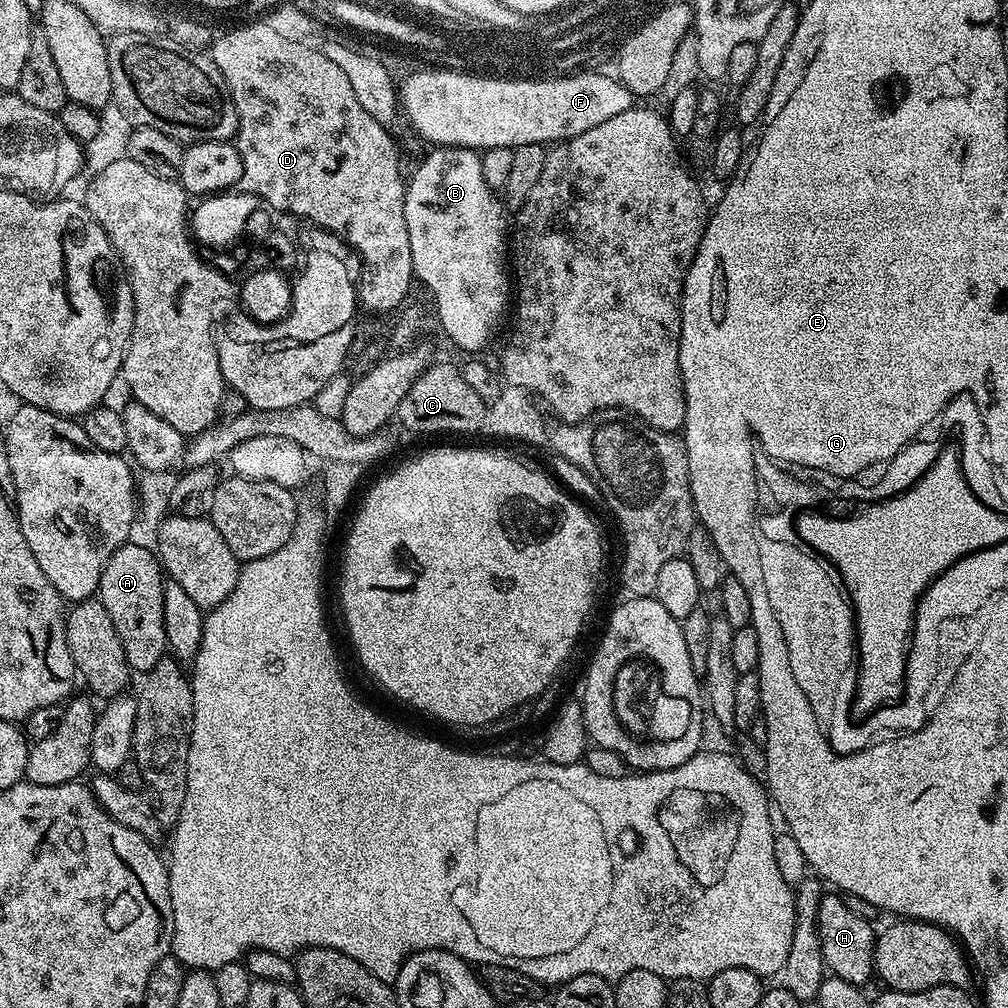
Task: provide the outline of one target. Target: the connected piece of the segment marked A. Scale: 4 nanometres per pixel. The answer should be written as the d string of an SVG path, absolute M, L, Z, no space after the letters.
M129 542L112 552L111 558L102 570L102 578L98 589L98 599L106 606L106 614L110 614L110 622L114 622L114 630L118 630L118 638L122 642L122 650L126 650L126 662L133 673L149 672L160 660L165 659L169 651L166 638L166 626L162 614L162 594L164 593L165 573L162 565L151 547L143 548L140 544Z

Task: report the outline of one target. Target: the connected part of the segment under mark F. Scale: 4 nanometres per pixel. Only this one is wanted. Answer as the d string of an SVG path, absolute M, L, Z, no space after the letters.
M426 74L403 80L398 88L399 107L416 136L418 134L422 139L429 140L429 145L446 148L514 150L527 144L563 142L578 134L586 134L586 130L594 130L594 126L602 126L602 122L615 118L634 104L631 90L617 87L614 78L606 78L603 74L578 74L546 80L544 92L548 96L528 96L528 104L514 104L502 112L496 110L490 118L490 110L454 110L452 102L436 102L436 98L432 98L434 90L430 90L430 86L426 88L426 80Z

